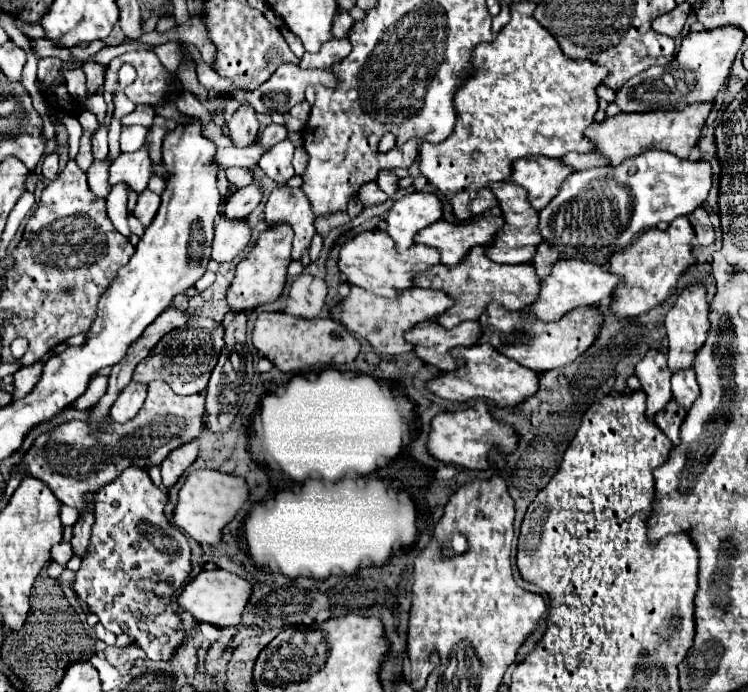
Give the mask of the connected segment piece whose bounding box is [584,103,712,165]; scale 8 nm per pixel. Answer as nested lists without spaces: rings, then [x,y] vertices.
[[[700,103],[700,105],[690,105],[684,111],[676,113],[618,113],[614,117],[608,117],[604,121],[594,121],[586,129],[586,137],[592,141],[594,151],[602,153],[610,165],[620,165],[624,157],[634,157],[636,153],[644,153],[648,149],[660,149],[674,153],[680,159],[686,159],[690,149],[696,145],[700,139],[702,125],[712,109],[712,103]]]

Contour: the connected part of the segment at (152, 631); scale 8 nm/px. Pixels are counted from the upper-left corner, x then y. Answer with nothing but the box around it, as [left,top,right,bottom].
[74,465,190,661]

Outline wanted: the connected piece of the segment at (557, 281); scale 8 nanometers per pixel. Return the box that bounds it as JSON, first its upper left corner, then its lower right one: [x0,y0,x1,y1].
[528,259,618,321]

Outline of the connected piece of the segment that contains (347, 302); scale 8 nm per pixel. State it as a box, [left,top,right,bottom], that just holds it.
[332,287,452,355]

